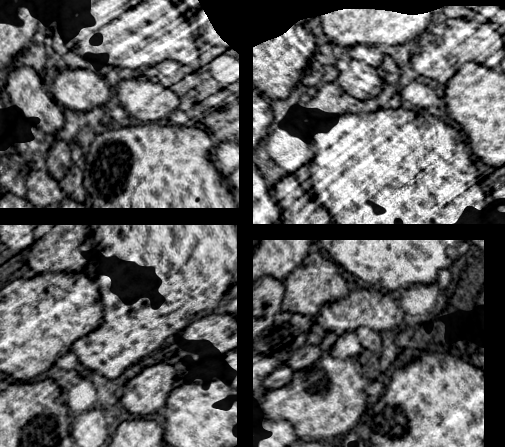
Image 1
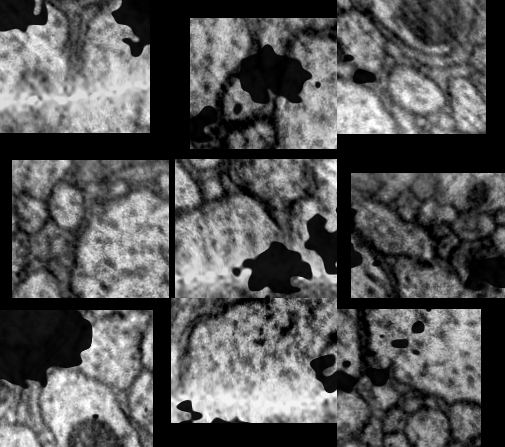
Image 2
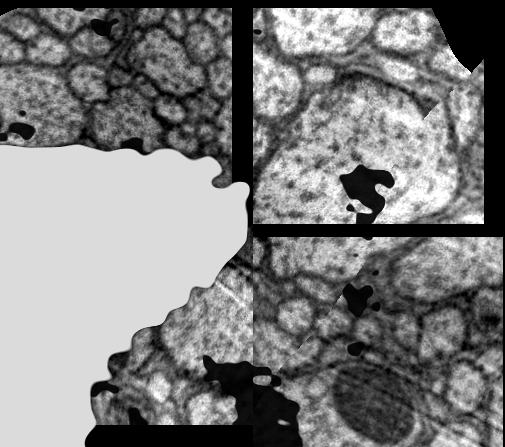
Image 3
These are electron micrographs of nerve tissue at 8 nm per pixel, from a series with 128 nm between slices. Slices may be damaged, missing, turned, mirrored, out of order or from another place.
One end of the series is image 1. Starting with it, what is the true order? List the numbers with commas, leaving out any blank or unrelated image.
1, 2, 3

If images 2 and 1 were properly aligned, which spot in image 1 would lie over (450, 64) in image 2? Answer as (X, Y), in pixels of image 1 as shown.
(73, 138)

